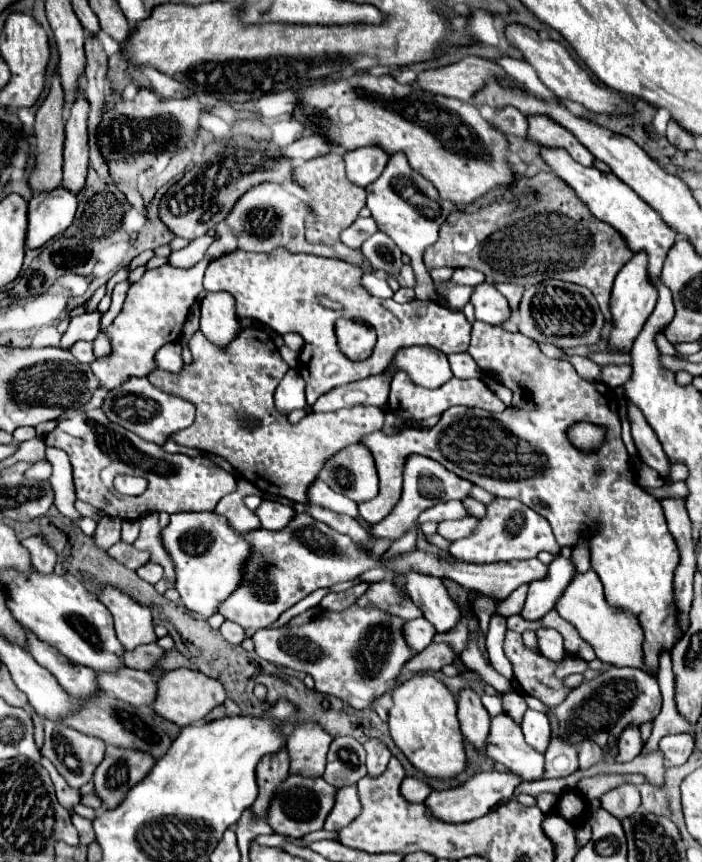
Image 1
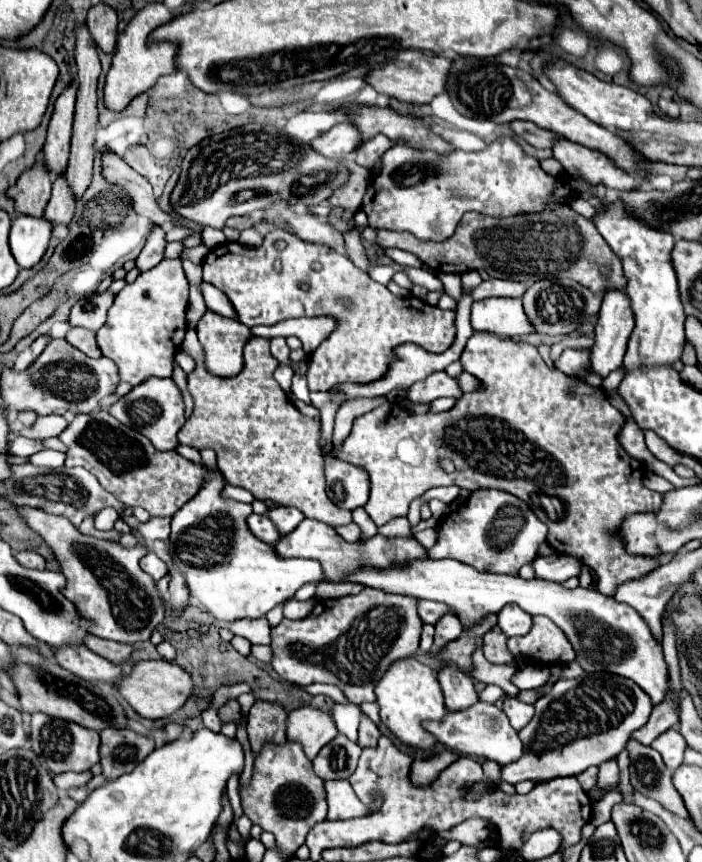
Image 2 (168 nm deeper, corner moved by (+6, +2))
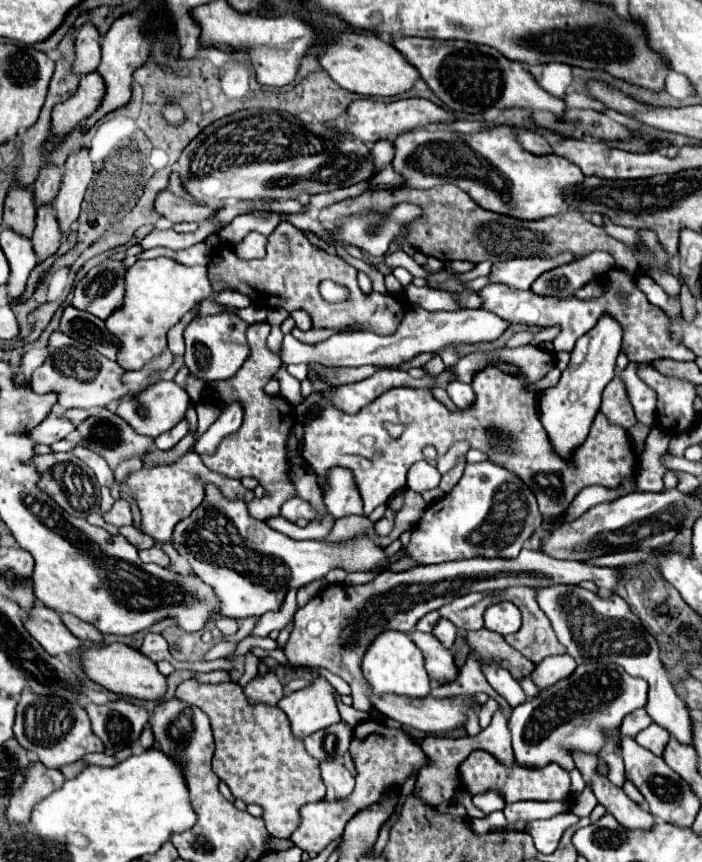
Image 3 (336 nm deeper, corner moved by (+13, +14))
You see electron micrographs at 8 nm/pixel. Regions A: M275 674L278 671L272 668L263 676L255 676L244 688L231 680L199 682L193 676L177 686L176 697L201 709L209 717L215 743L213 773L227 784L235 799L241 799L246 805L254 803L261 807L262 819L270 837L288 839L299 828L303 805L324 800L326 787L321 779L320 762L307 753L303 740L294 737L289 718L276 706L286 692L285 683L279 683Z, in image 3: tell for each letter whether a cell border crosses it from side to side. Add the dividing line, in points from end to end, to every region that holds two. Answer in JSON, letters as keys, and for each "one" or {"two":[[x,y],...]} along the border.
{"A":{"two":[[243,688],[245,698],[251,704],[262,703],[275,706]]}}

